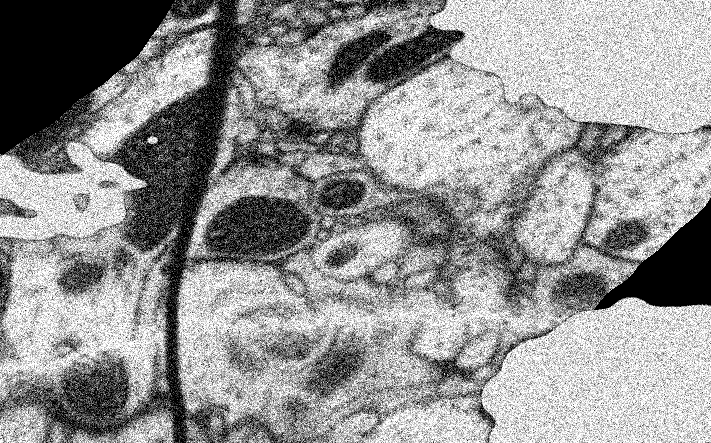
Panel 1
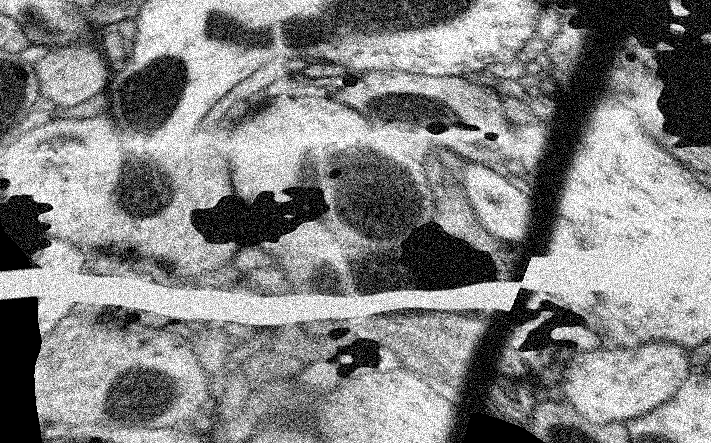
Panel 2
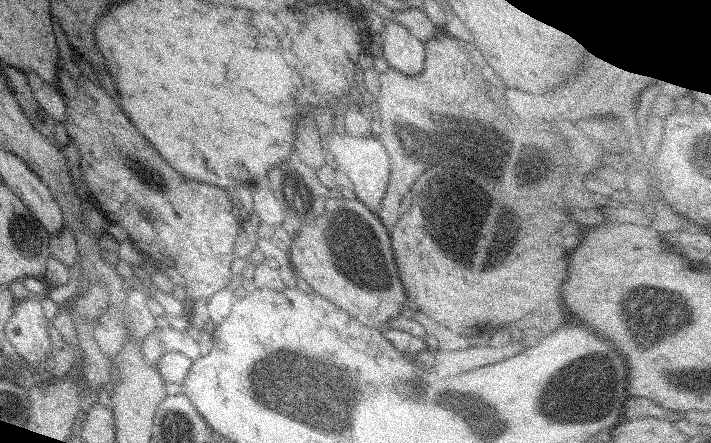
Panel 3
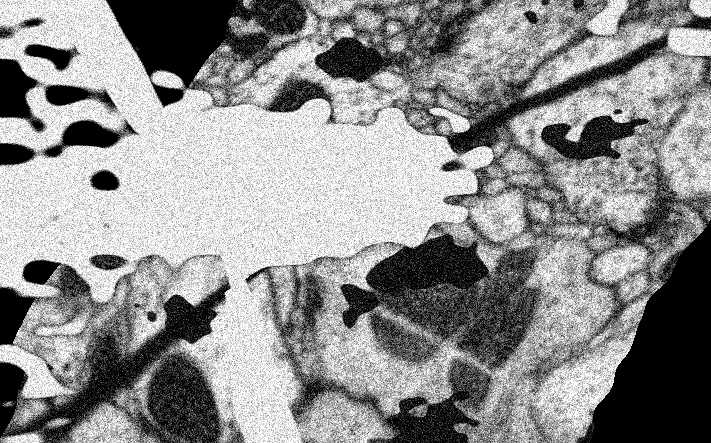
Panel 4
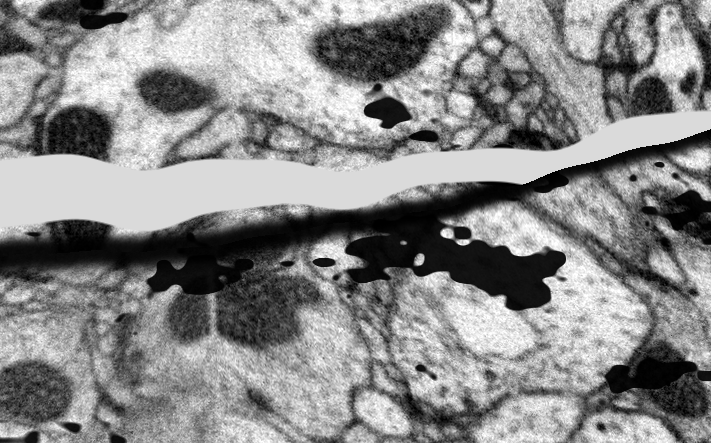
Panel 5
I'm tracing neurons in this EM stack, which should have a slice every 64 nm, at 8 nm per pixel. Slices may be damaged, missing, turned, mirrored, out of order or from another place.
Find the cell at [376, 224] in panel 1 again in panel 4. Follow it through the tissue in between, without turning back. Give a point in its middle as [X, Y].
[502, 218]

